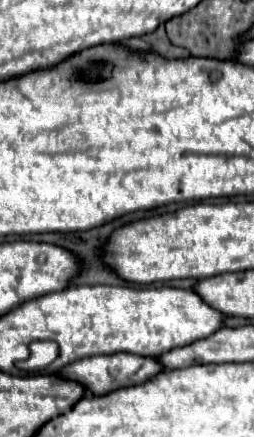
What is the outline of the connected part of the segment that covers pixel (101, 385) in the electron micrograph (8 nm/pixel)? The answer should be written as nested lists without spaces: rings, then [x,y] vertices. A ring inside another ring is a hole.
[[[114,353],[114,355],[96,355],[90,359],[82,359],[78,363],[70,363],[70,367],[64,367],[58,375],[70,375],[70,379],[78,379],[86,383],[90,387],[90,393],[102,395],[118,387],[144,383],[146,379],[152,379],[162,371],[166,371],[166,367],[156,357],[144,357],[144,355],[134,355],[134,353]]]

